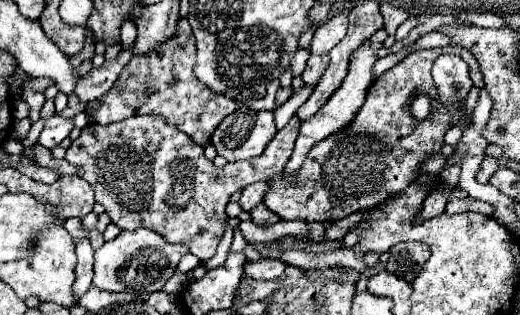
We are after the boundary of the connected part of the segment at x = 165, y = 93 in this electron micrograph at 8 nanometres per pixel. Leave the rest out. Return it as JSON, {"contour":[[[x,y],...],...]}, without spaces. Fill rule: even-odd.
{"contour":[[[185,19],[179,21],[177,33],[171,37],[167,47],[161,47],[159,53],[147,55],[143,59],[131,59],[119,81],[111,87],[111,91],[99,101],[87,103],[93,109],[93,117],[97,123],[123,121],[133,115],[149,115],[157,113],[167,123],[175,125],[179,131],[187,133],[197,145],[207,147],[215,127],[239,105],[231,99],[223,99],[223,95],[215,95],[205,83],[201,83],[193,73],[193,57],[195,57],[195,39],[183,39],[183,35],[191,35],[191,27]]]}

